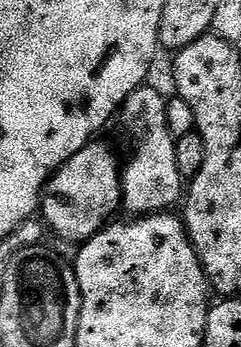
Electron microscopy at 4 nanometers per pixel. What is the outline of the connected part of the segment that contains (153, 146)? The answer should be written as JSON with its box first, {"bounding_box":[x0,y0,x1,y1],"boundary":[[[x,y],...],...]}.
{"bounding_box":[120,85,182,217],"boundary":[[[141,85],[128,94],[128,99],[122,104],[122,115],[132,126],[136,134],[136,148],[123,164],[120,173],[120,193],[122,207],[133,216],[139,217],[151,213],[164,213],[182,199],[182,172],[176,163],[176,145],[174,136],[168,132],[166,121],[166,99],[160,96],[149,85]]]}

